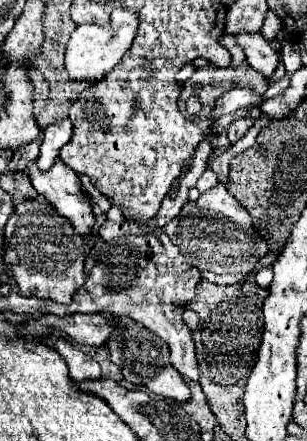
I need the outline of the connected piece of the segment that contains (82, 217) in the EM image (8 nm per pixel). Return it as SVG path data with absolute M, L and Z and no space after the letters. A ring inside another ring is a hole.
M57 160L49 170L39 170L33 162L29 164L27 174L31 178L33 188L43 194L57 208L57 212L61 212L61 216L67 216L73 222L75 232L87 236L87 242L91 244L91 202L81 190L79 176L61 160Z

